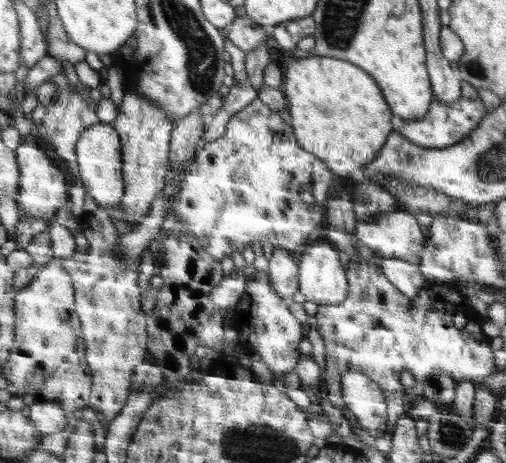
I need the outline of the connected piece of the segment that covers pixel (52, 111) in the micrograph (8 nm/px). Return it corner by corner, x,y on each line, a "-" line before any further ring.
65,72
55,74
50,81
59,85
61,94
55,98
55,101
57,101
55,104
40,103
32,112
34,133
48,147
48,150
63,163
65,170
69,173
71,184
74,184
77,183
79,177
81,178
81,166
79,165
77,151
79,140
81,140
83,132
86,132
87,129
102,123
102,119
98,115
100,104
95,103
93,97
90,96
87,99
81,91
73,88

